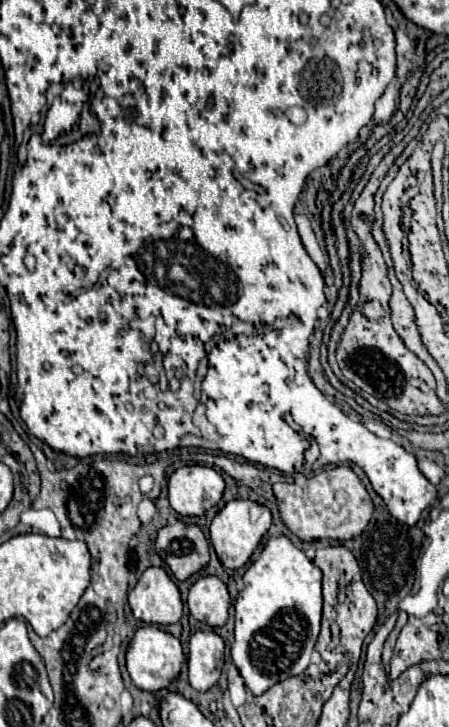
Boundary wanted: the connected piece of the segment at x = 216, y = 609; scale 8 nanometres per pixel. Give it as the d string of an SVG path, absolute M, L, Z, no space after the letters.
M201 576L189 588L189 612L199 622L209 626L223 626L229 618L231 596L227 586L217 576Z

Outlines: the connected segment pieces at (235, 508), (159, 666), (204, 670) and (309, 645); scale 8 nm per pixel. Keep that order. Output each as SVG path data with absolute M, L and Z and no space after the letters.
M229 500L213 518L209 526L209 538L211 544L225 568L241 568L247 564L251 554L261 544L263 534L271 526L271 510L267 506L261 506L253 500Z
M143 626L129 640L127 672L133 680L133 684L141 690L157 692L159 688L167 688L179 676L183 662L185 662L185 654L183 654L179 638L175 638L173 634L169 634L157 626Z
M199 630L189 640L189 682L195 690L209 690L221 676L223 638L213 630Z
M287 536L269 538L261 556L243 574L243 590L235 598L235 642L231 646L231 658L241 672L245 686L255 696L285 678L301 674L311 664L311 654L321 624L321 578L321 570Z

